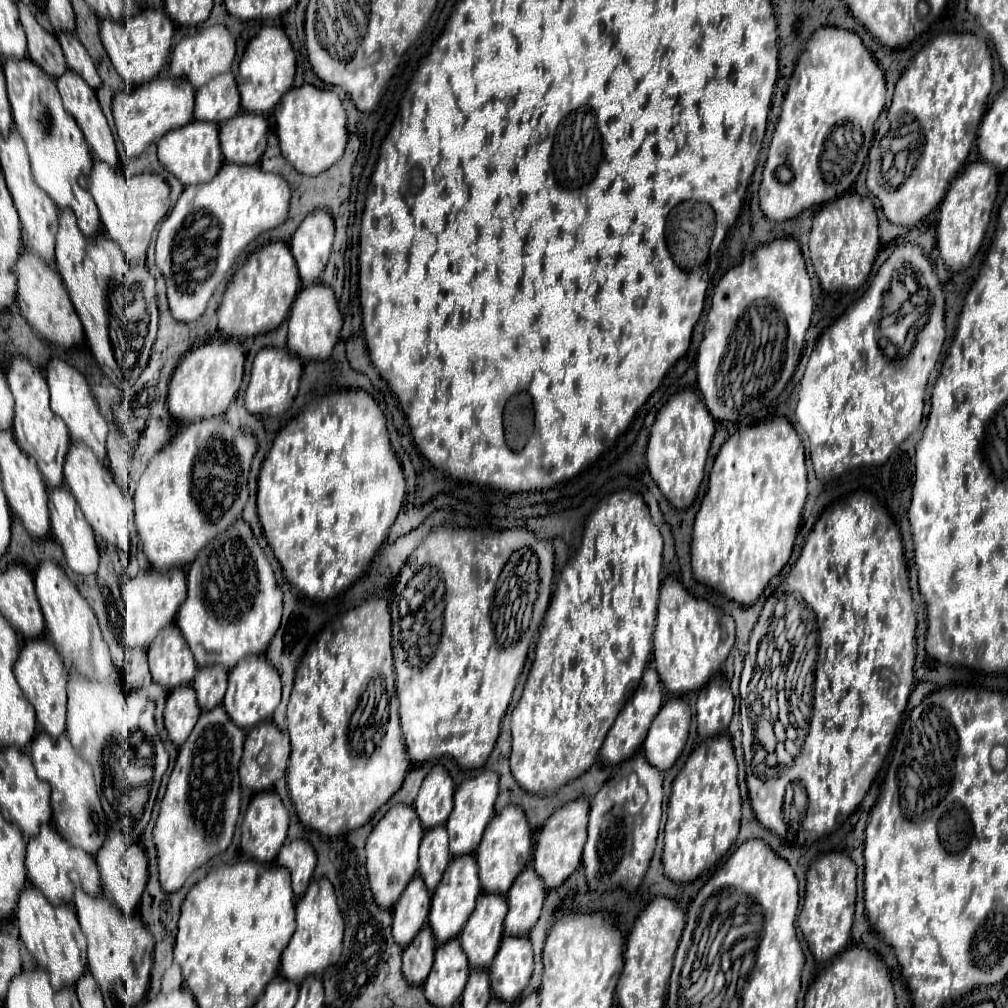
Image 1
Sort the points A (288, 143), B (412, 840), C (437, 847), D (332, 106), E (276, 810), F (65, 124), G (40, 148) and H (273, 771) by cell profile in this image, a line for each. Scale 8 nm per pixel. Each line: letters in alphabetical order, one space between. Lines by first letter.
A D
B
C
E
F G
H

